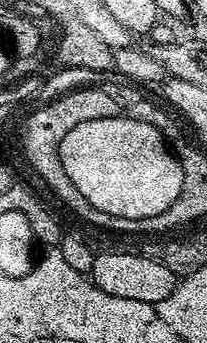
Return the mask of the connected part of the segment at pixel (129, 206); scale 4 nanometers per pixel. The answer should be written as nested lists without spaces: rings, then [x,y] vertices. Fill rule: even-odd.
[[[121,115],[110,119],[83,121],[71,129],[59,145],[64,163],[69,166],[69,176],[77,183],[75,188],[95,206],[96,209],[116,217],[145,218],[163,213],[179,197],[183,184],[183,169],[178,156],[170,148],[164,135],[150,123],[131,120]]]

